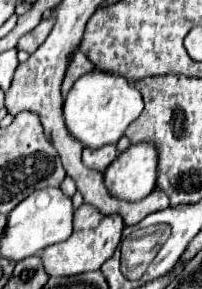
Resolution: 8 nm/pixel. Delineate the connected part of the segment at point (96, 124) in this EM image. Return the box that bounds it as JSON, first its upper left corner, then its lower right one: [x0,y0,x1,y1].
[64,69,144,149]

